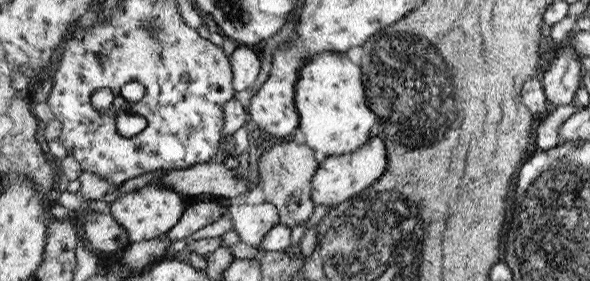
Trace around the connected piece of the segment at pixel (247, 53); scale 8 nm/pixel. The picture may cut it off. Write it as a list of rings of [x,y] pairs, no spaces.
[[[238,46],[231,53],[230,61],[234,71],[234,90],[238,92],[249,89],[261,71],[261,63],[255,48]]]

